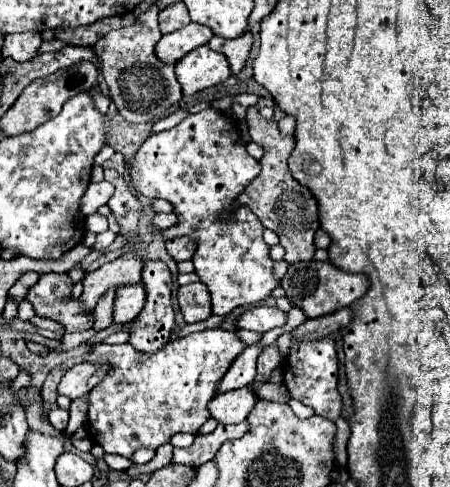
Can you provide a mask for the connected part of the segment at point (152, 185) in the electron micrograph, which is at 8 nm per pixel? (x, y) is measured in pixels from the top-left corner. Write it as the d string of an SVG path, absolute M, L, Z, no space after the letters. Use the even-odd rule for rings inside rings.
M215 108L191 114L177 126L151 134L131 162L135 190L149 198L165 198L175 206L179 224L163 230L163 236L187 234L197 242L191 260L199 280L209 286L213 314L229 314L237 306L257 304L279 286L259 218L247 206L239 206L235 222L217 220L261 170L259 162L247 154L239 130L229 118Z

